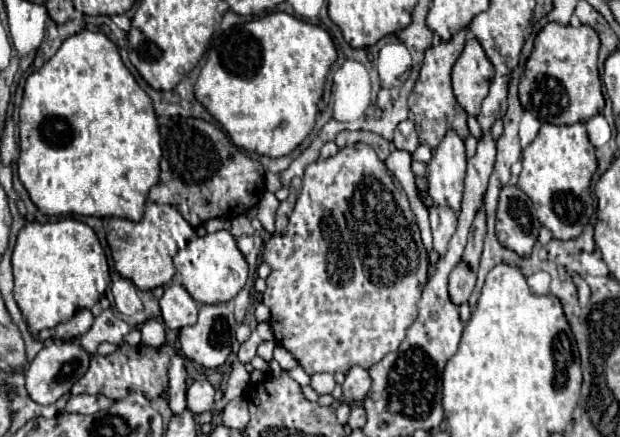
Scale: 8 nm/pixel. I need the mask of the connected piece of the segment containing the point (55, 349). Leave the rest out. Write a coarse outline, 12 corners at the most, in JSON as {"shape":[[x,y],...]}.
{"shape":[[78,342],[46,344],[26,370],[26,390],[54,404],[86,374]]}

